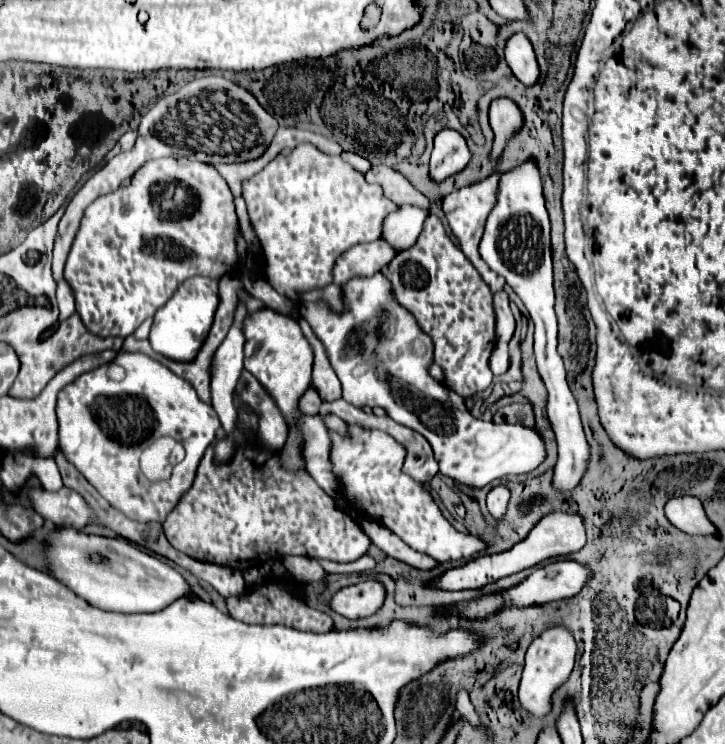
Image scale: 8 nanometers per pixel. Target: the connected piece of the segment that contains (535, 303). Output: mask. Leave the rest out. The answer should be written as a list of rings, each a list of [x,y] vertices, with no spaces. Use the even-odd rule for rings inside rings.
[[[526,160],[520,166],[506,172],[500,180],[498,202],[490,212],[486,230],[480,242],[480,256],[498,272],[506,284],[520,296],[534,322],[534,354],[538,374],[548,390],[548,420],[558,442],[558,462],[554,468],[554,486],[568,492],[574,490],[588,466],[588,442],[578,416],[578,404],[568,388],[562,358],[556,350],[556,314],[554,314],[554,288],[552,288],[552,248],[550,248],[550,220],[544,206],[542,178],[534,160]]]

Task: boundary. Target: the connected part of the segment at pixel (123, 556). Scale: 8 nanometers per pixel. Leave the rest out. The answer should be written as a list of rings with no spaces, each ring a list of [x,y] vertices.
[[[56,528],[56,532],[50,534],[50,540],[46,544],[46,554],[50,562],[50,572],[56,580],[72,588],[78,596],[88,600],[90,604],[110,610],[110,612],[158,612],[164,606],[172,604],[172,600],[178,600],[180,596],[194,596],[188,582],[166,562],[162,562],[158,556],[148,554],[140,550],[136,544],[130,544],[124,538],[106,538],[106,536],[94,536],[94,534],[82,534],[74,528]]]

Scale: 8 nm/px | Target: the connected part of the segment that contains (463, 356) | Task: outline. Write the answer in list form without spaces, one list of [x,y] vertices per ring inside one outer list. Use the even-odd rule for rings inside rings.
[[[428,216],[416,244],[396,254],[394,260],[382,268],[382,274],[392,284],[398,304],[406,308],[420,330],[432,338],[434,364],[444,372],[442,384],[466,398],[486,390],[492,382],[488,358],[496,344],[492,294],[484,280],[480,280],[476,268],[472,268],[472,262],[446,236],[438,216]]]

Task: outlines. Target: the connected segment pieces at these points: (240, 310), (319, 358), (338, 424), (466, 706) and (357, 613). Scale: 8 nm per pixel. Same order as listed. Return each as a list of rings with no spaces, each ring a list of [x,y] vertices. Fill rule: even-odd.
[[[238,298],[238,306],[234,312],[234,322],[220,344],[220,348],[214,354],[214,374],[212,374],[212,406],[222,422],[224,432],[228,434],[234,428],[234,420],[238,416],[234,408],[234,386],[238,382],[238,376],[244,368],[244,332],[242,332],[242,322],[246,318],[246,306],[244,300]]]
[[[306,320],[298,322],[306,340],[310,342],[312,350],[314,350],[314,362],[312,368],[312,382],[316,384],[318,392],[320,392],[321,400],[324,402],[332,402],[332,400],[338,400],[342,396],[342,386],[340,386],[340,380],[336,376],[336,372],[332,370],[330,362],[328,360],[326,350],[322,346],[322,342],[316,338],[316,334],[312,332],[310,324]]]
[[[327,413],[322,415],[322,419],[330,430],[335,431],[340,435],[345,435],[347,433],[347,424],[339,417]]]
[[[460,688],[458,692],[456,692],[456,708],[464,714],[464,716],[470,716],[470,722],[474,724],[474,726],[478,726],[478,716],[476,716],[476,712],[474,712],[474,706],[470,704],[470,700],[468,700],[468,692],[464,690],[464,688]]]
[[[360,582],[348,588],[338,590],[330,600],[328,606],[336,614],[346,618],[358,620],[372,616],[384,602],[384,588],[380,582]]]

